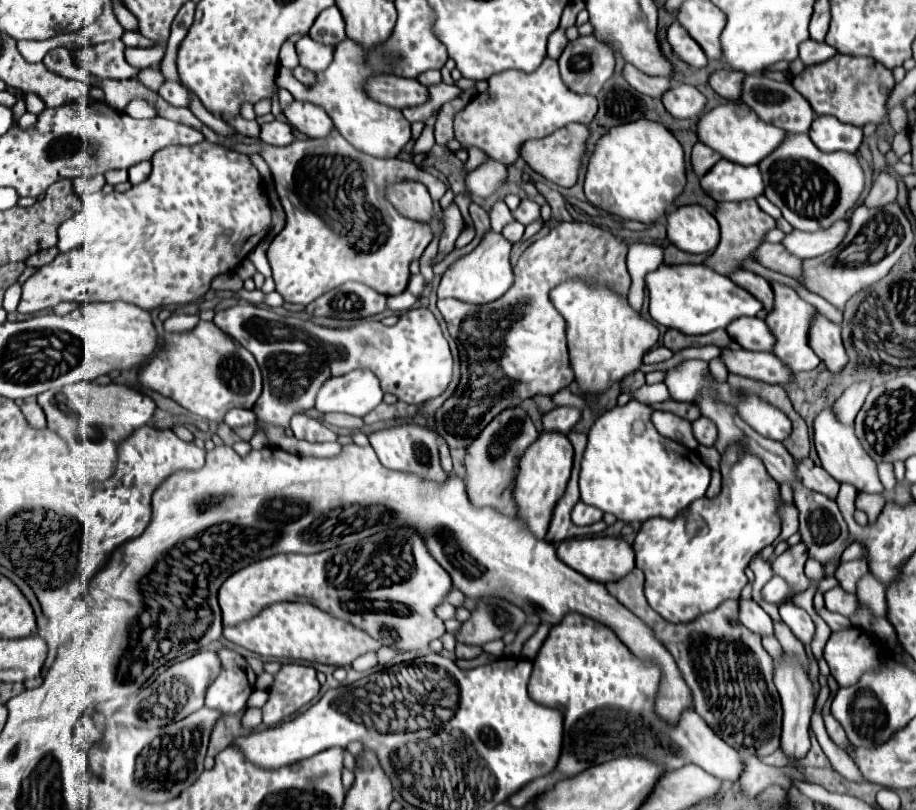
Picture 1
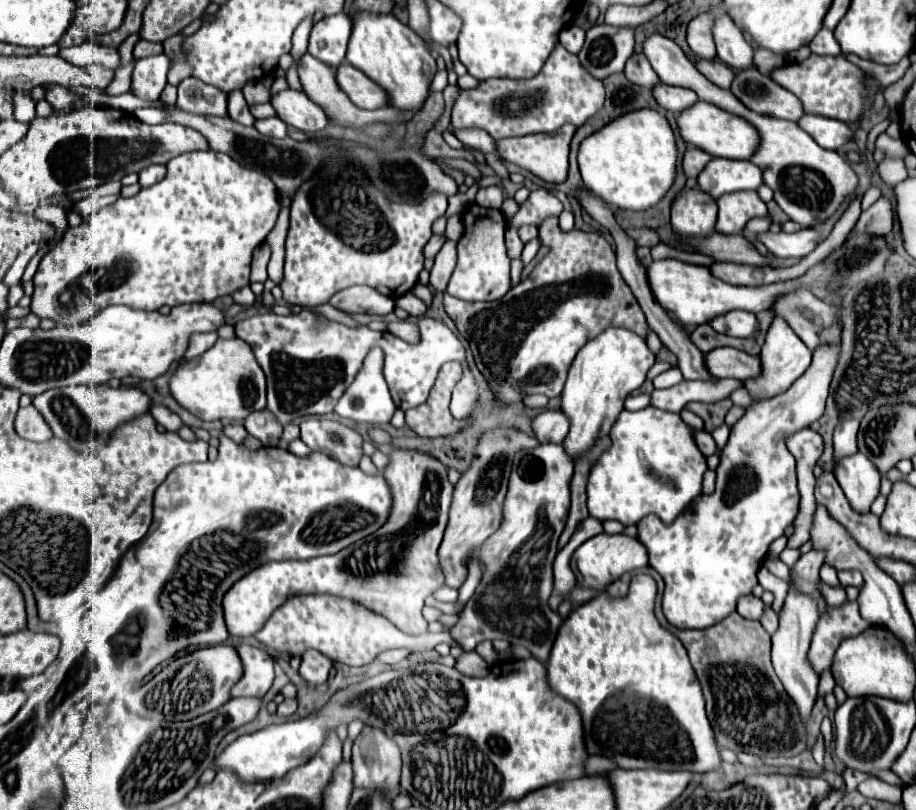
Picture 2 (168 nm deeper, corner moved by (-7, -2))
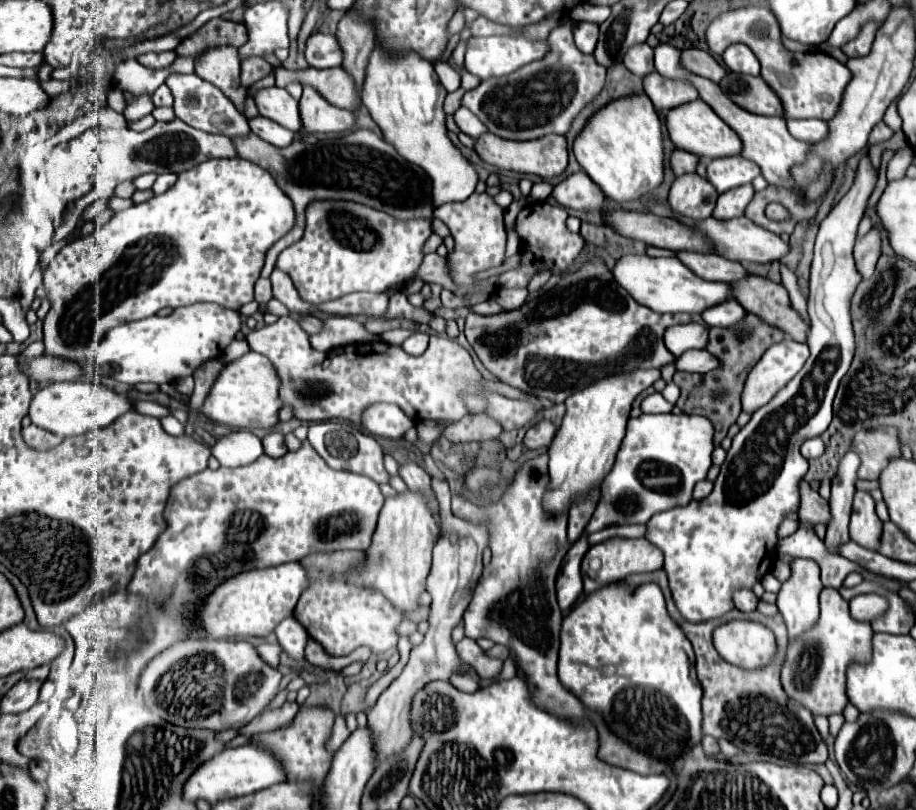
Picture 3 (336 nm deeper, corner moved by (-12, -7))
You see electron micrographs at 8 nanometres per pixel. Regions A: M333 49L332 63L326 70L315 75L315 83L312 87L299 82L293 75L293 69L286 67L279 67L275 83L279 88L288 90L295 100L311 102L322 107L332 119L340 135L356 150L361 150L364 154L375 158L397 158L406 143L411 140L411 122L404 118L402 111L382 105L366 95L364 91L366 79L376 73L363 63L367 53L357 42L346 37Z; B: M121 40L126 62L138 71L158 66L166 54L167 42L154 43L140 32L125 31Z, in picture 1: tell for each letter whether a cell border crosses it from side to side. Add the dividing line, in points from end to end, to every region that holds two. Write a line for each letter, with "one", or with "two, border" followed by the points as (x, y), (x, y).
A: one
B: two, border (155, 43), (153, 46), (146, 48), (139, 46), (124, 47)

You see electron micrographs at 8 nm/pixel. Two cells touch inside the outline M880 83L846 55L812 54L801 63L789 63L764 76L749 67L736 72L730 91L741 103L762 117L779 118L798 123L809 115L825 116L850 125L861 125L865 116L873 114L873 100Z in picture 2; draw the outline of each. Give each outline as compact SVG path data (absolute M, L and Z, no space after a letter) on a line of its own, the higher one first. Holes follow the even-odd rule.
M811 53L801 63L789 63L775 69L770 77L801 99L806 114L841 120L850 125L861 125L865 116L872 116L873 100L880 89L878 80L842 53L837 56Z
M749 67L736 72L730 91L741 103L762 117L779 118L798 123L806 117L801 99L773 77L764 76Z

